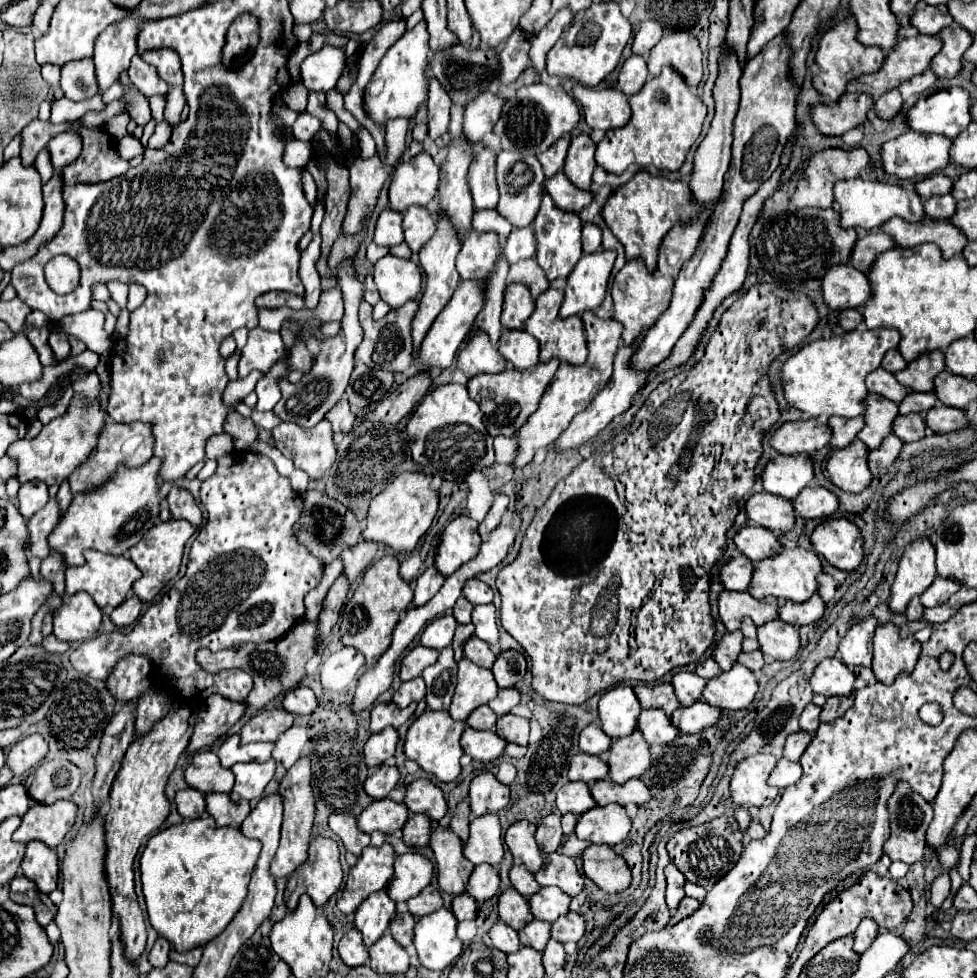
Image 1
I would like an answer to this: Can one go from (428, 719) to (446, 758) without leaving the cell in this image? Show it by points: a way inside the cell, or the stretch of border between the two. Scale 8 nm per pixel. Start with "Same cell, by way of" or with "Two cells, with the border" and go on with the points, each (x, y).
Same cell, by way of (433, 736)

